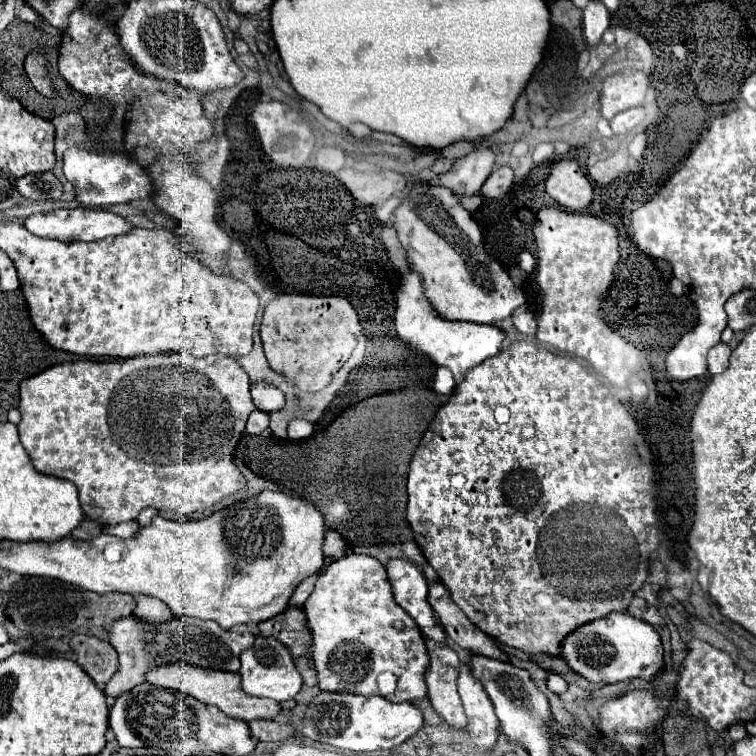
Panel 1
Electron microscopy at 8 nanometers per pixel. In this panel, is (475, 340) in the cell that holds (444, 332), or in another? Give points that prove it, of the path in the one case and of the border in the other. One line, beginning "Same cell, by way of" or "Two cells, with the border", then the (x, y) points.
Same cell, by way of (470, 341)

